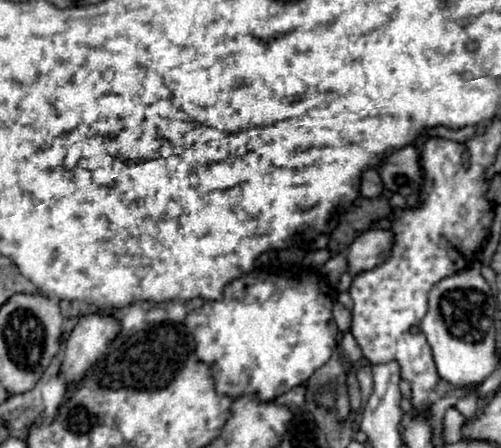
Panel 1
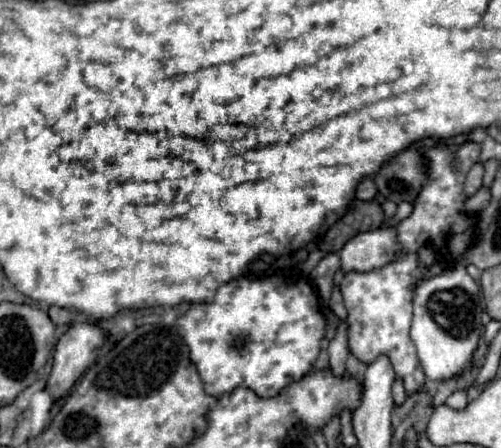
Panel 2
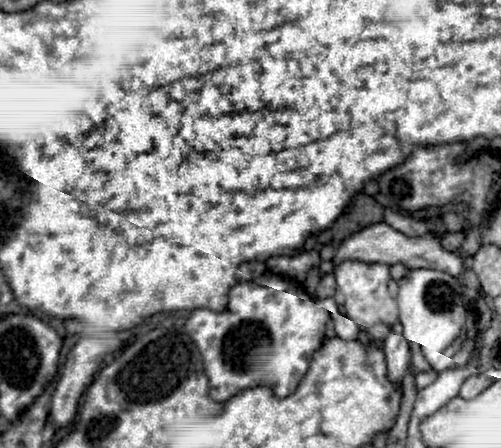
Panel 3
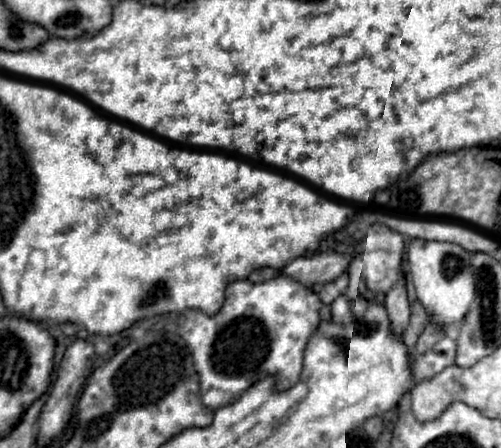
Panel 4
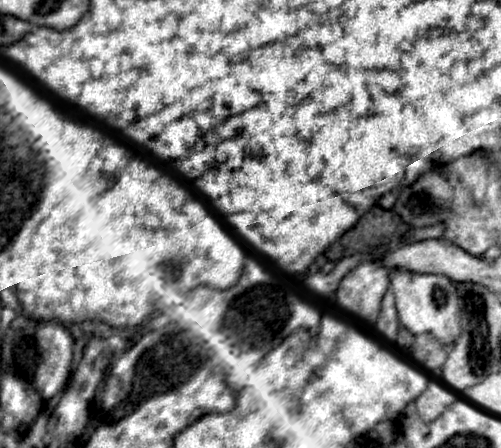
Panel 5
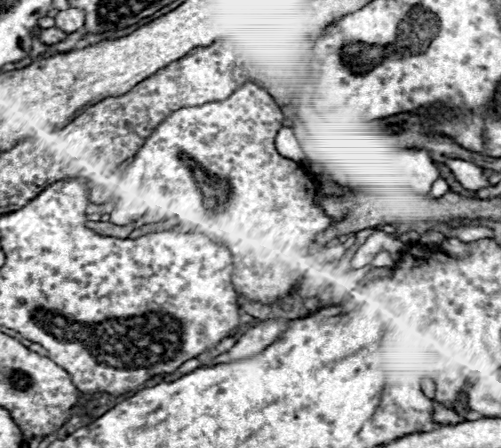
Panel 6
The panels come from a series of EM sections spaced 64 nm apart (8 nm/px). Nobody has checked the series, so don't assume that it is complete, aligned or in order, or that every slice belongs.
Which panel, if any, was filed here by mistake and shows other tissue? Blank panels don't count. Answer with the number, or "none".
6

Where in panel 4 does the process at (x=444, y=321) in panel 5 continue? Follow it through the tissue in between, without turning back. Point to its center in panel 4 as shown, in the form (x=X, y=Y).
(x=442, y=273)

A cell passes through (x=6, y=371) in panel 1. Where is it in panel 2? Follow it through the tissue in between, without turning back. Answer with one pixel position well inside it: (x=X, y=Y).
(x=16, y=340)

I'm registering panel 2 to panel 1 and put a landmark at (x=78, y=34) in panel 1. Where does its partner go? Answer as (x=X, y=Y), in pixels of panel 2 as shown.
(x=89, y=31)

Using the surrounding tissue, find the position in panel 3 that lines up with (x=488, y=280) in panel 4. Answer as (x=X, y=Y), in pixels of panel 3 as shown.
(x=472, y=307)

